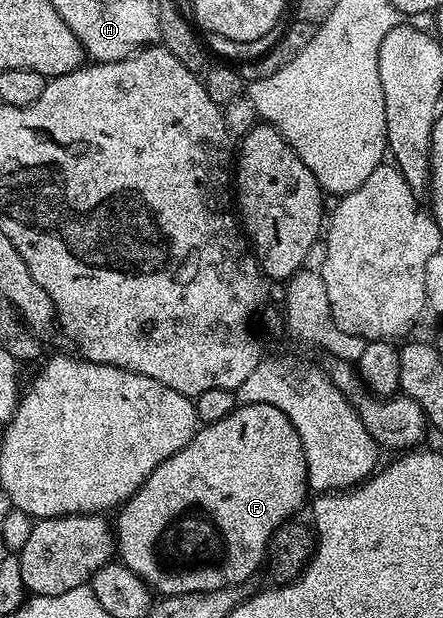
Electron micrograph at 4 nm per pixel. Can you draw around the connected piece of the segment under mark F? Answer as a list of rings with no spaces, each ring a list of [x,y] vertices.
[[[244,402],[236,405],[236,408],[228,418],[217,420],[208,426],[200,425],[194,436],[169,460],[161,463],[155,471],[143,482],[143,487],[123,503],[118,511],[119,519],[114,519],[113,529],[117,539],[117,554],[124,566],[128,566],[137,576],[141,576],[147,581],[152,591],[163,596],[173,594],[204,594],[219,590],[228,584],[243,584],[247,577],[255,569],[262,567],[265,562],[265,555],[269,550],[269,543],[275,531],[288,521],[299,510],[299,505],[303,502],[303,497],[309,494],[307,485],[307,465],[305,464],[305,452],[301,440],[297,436],[297,428],[281,412],[281,408],[273,408],[273,404],[249,404]]]

